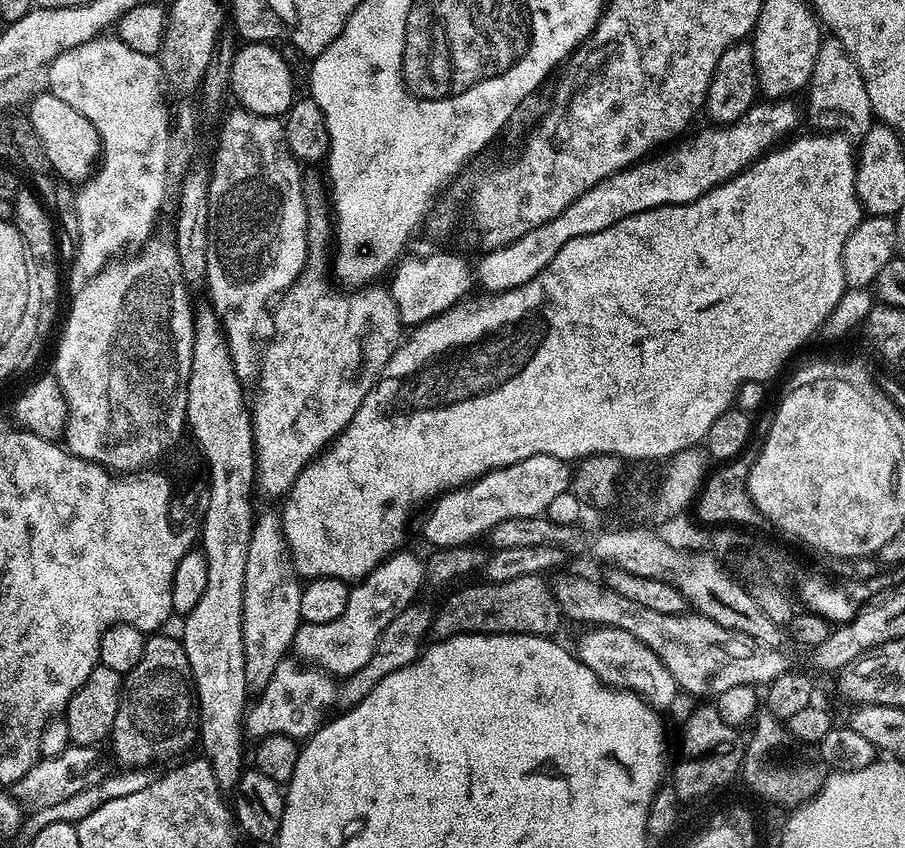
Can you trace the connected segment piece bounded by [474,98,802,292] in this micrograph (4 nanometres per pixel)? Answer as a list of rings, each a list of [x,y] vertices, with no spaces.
[[[776,98],[764,102],[768,104],[757,102],[733,124],[707,126],[693,136],[685,135],[677,139],[673,148],[660,150],[665,152],[657,151],[610,173],[593,188],[586,189],[577,200],[570,202],[562,214],[550,218],[550,222],[542,222],[542,226],[534,226],[534,230],[522,234],[522,238],[488,250],[492,252],[481,258],[480,265],[475,265],[475,279],[479,283],[481,280],[488,287],[485,289],[492,292],[517,288],[537,276],[551,262],[554,254],[558,254],[558,250],[570,242],[570,238],[604,230],[614,222],[648,208],[657,208],[662,204],[688,204],[691,200],[705,196],[711,188],[726,183],[760,159],[769,151],[775,136],[794,127],[800,116],[802,120],[801,109],[799,112],[790,101],[788,98]]]

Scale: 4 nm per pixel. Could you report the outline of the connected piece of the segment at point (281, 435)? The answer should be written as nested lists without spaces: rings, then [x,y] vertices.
[[[314,260],[304,265],[300,276],[275,301],[272,341],[262,348],[258,360],[260,393],[250,404],[252,443],[256,446],[255,487],[277,498],[287,496],[308,461],[352,420],[362,398],[376,383],[377,376],[402,339],[398,306],[387,287],[368,286],[364,288],[365,292],[339,292],[328,281],[323,262]]]

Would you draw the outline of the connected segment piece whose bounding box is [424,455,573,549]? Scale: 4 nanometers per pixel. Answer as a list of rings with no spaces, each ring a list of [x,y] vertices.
[[[530,455],[522,462],[492,469],[475,480],[443,493],[432,517],[424,524],[424,536],[439,548],[471,545],[476,535],[487,533],[506,518],[532,517],[545,513],[557,494],[569,491],[573,469],[553,455]]]

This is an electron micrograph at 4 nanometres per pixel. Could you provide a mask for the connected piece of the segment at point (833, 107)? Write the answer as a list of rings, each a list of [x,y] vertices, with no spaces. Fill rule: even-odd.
[[[835,38],[821,39],[818,58],[814,62],[814,70],[812,71],[810,92],[813,92],[813,96],[808,100],[808,112],[806,108],[806,116],[807,119],[809,116],[809,121],[813,125],[824,124],[829,129],[832,124],[844,124],[840,131],[843,135],[849,138],[860,136],[856,130],[856,124],[860,124],[860,120],[864,120],[864,116],[860,116],[860,108],[872,108],[870,106],[870,94],[866,94],[866,86],[864,85],[864,79],[860,76],[858,66],[849,58],[848,52],[842,46],[840,40]]]

